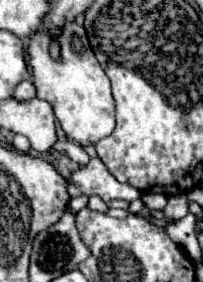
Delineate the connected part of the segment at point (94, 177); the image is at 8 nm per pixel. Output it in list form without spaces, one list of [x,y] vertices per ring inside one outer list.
[[[92,158],[88,162],[88,166],[76,170],[70,178],[68,184],[68,192],[70,196],[78,196],[78,194],[88,194],[88,196],[100,196],[102,200],[136,200],[142,196],[142,192],[138,192],[138,188],[126,184],[126,182],[118,182],[104,166],[104,162],[100,158]]]

